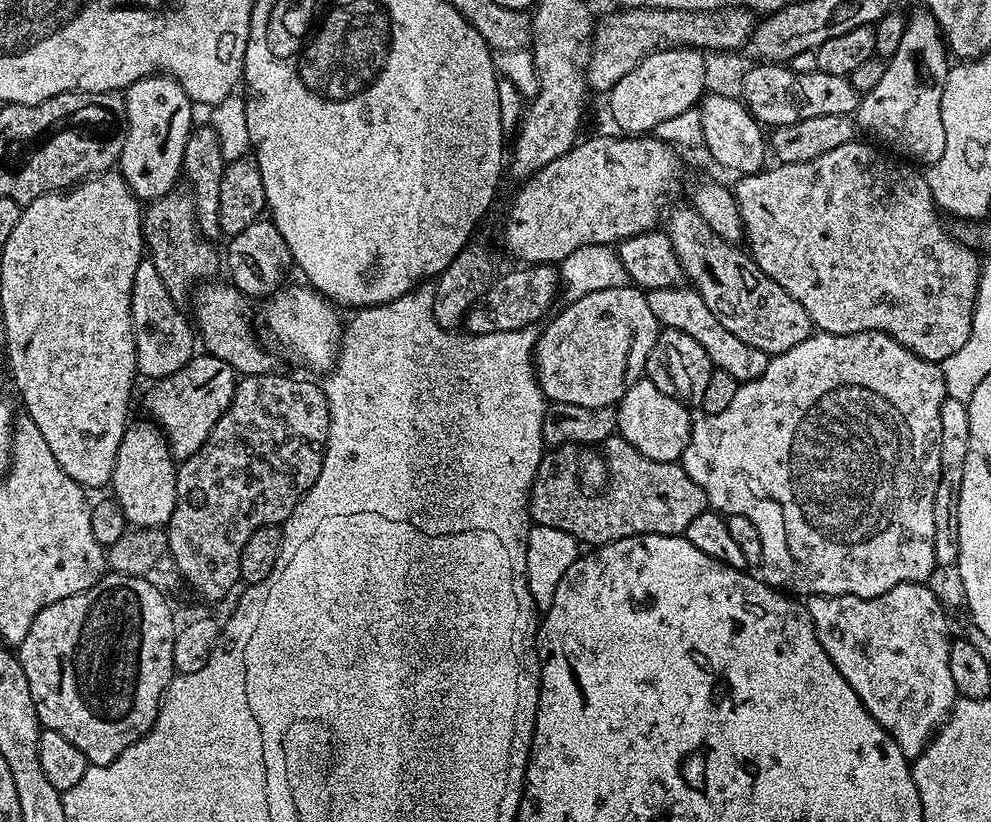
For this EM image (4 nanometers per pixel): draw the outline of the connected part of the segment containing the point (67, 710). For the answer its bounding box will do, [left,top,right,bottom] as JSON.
[18,571,178,765]

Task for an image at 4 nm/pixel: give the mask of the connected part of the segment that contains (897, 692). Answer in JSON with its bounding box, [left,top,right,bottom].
[806,582,958,758]

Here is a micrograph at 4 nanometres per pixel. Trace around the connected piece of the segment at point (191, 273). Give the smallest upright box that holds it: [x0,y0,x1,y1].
[142,191,222,305]

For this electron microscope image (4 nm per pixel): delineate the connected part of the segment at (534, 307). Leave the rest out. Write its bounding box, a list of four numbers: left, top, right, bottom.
[463,265,561,335]

